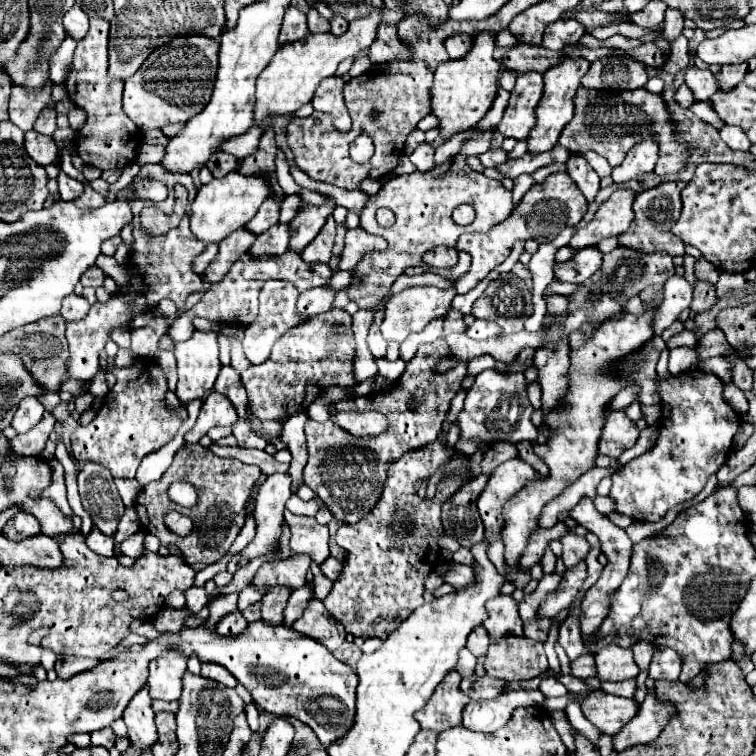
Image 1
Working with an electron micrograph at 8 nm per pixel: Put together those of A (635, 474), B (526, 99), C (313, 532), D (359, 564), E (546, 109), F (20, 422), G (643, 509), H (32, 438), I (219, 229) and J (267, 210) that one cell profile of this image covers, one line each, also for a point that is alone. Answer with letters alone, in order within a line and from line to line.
A G
B
C
D
E
F
H
I
J

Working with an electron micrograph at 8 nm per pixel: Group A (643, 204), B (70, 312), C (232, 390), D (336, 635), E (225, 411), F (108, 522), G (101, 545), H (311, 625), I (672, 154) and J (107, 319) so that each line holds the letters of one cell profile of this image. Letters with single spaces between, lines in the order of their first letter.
A
B
C
D H
E
F
G
I
J

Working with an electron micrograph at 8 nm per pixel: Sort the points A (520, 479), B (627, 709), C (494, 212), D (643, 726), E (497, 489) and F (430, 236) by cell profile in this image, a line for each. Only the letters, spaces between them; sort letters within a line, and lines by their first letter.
A E
B
C F
D

